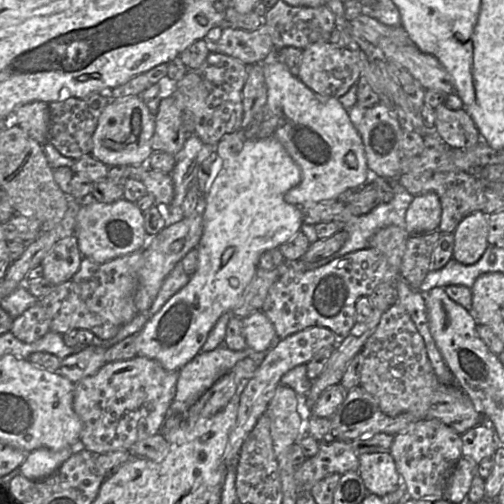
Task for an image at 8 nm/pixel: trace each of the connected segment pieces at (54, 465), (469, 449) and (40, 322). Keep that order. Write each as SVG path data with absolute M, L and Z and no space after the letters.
M46 447L34 449L26 453L20 465L20 474L29 480L40 480L53 474L70 456L76 447L52 450Z
M479 424L461 435L462 455L478 464L485 458L492 458L498 448L499 438L491 426Z
M40 300L14 319L10 329L10 332L24 343L33 343L49 331L49 319Z

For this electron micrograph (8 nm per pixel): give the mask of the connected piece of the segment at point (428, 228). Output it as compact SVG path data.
M435 192L414 196L405 216L407 232L416 235L437 230L441 213L441 203Z

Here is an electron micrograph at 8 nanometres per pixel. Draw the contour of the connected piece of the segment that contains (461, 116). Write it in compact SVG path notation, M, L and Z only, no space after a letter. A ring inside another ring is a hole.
M443 103L434 110L435 134L448 147L469 148L482 140L472 118L464 109L452 111Z

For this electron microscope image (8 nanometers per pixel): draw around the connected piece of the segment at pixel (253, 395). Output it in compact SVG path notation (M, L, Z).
M312 326L298 331L284 339L277 339L274 345L261 358L254 375L244 382L239 394L237 419L229 433L228 441L223 454L223 461L228 467L235 463L243 442L252 431L258 419L266 412L269 402L274 396L281 378L294 367L307 364L321 349L334 346L338 343L338 336L328 328Z

